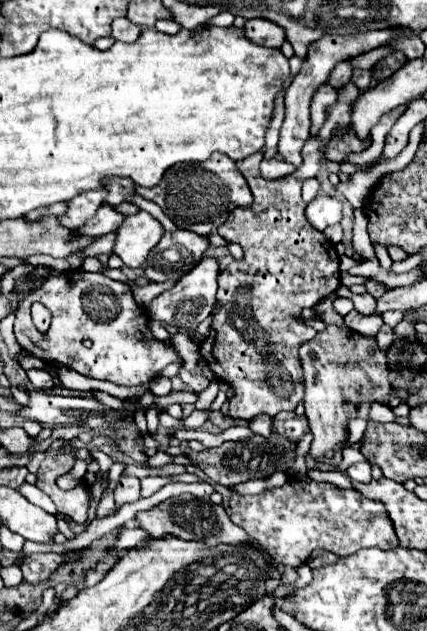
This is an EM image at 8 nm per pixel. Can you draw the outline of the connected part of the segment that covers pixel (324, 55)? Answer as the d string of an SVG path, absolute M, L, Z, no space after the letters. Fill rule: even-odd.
M384 29L384 31L372 31L372 33L362 33L358 37L346 37L346 35L326 35L318 41L314 41L308 49L308 57L300 69L300 73L294 77L294 81L290 83L290 87L286 89L286 97L284 97L284 105L286 105L286 117L280 129L280 141L278 141L278 155L284 157L284 161L300 167L302 165L302 157L300 157L300 149L304 145L304 141L308 139L308 131L310 131L310 103L314 93L318 91L320 85L324 85L328 81L330 71L334 69L334 65L342 59L350 59L356 55L362 55L386 41L390 41L390 37L394 37L396 29Z

